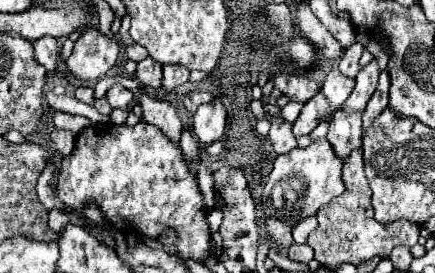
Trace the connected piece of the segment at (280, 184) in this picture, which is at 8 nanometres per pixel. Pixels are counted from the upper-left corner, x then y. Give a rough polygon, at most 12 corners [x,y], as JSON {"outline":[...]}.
{"outline":[[328,138],[276,156],[262,206],[272,246],[344,192]]}

